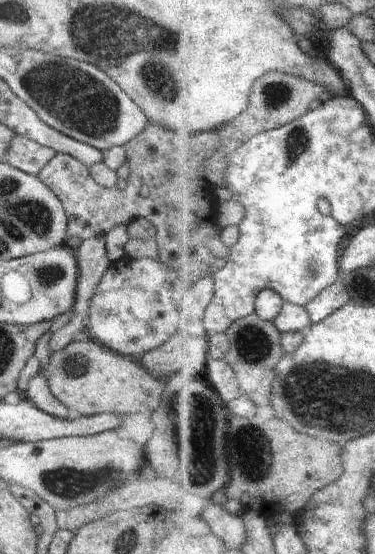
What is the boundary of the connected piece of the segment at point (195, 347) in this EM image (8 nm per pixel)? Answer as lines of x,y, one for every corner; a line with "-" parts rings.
173,335
163,347
145,353
141,363
157,377
173,373
199,373
207,365
209,341
193,335

